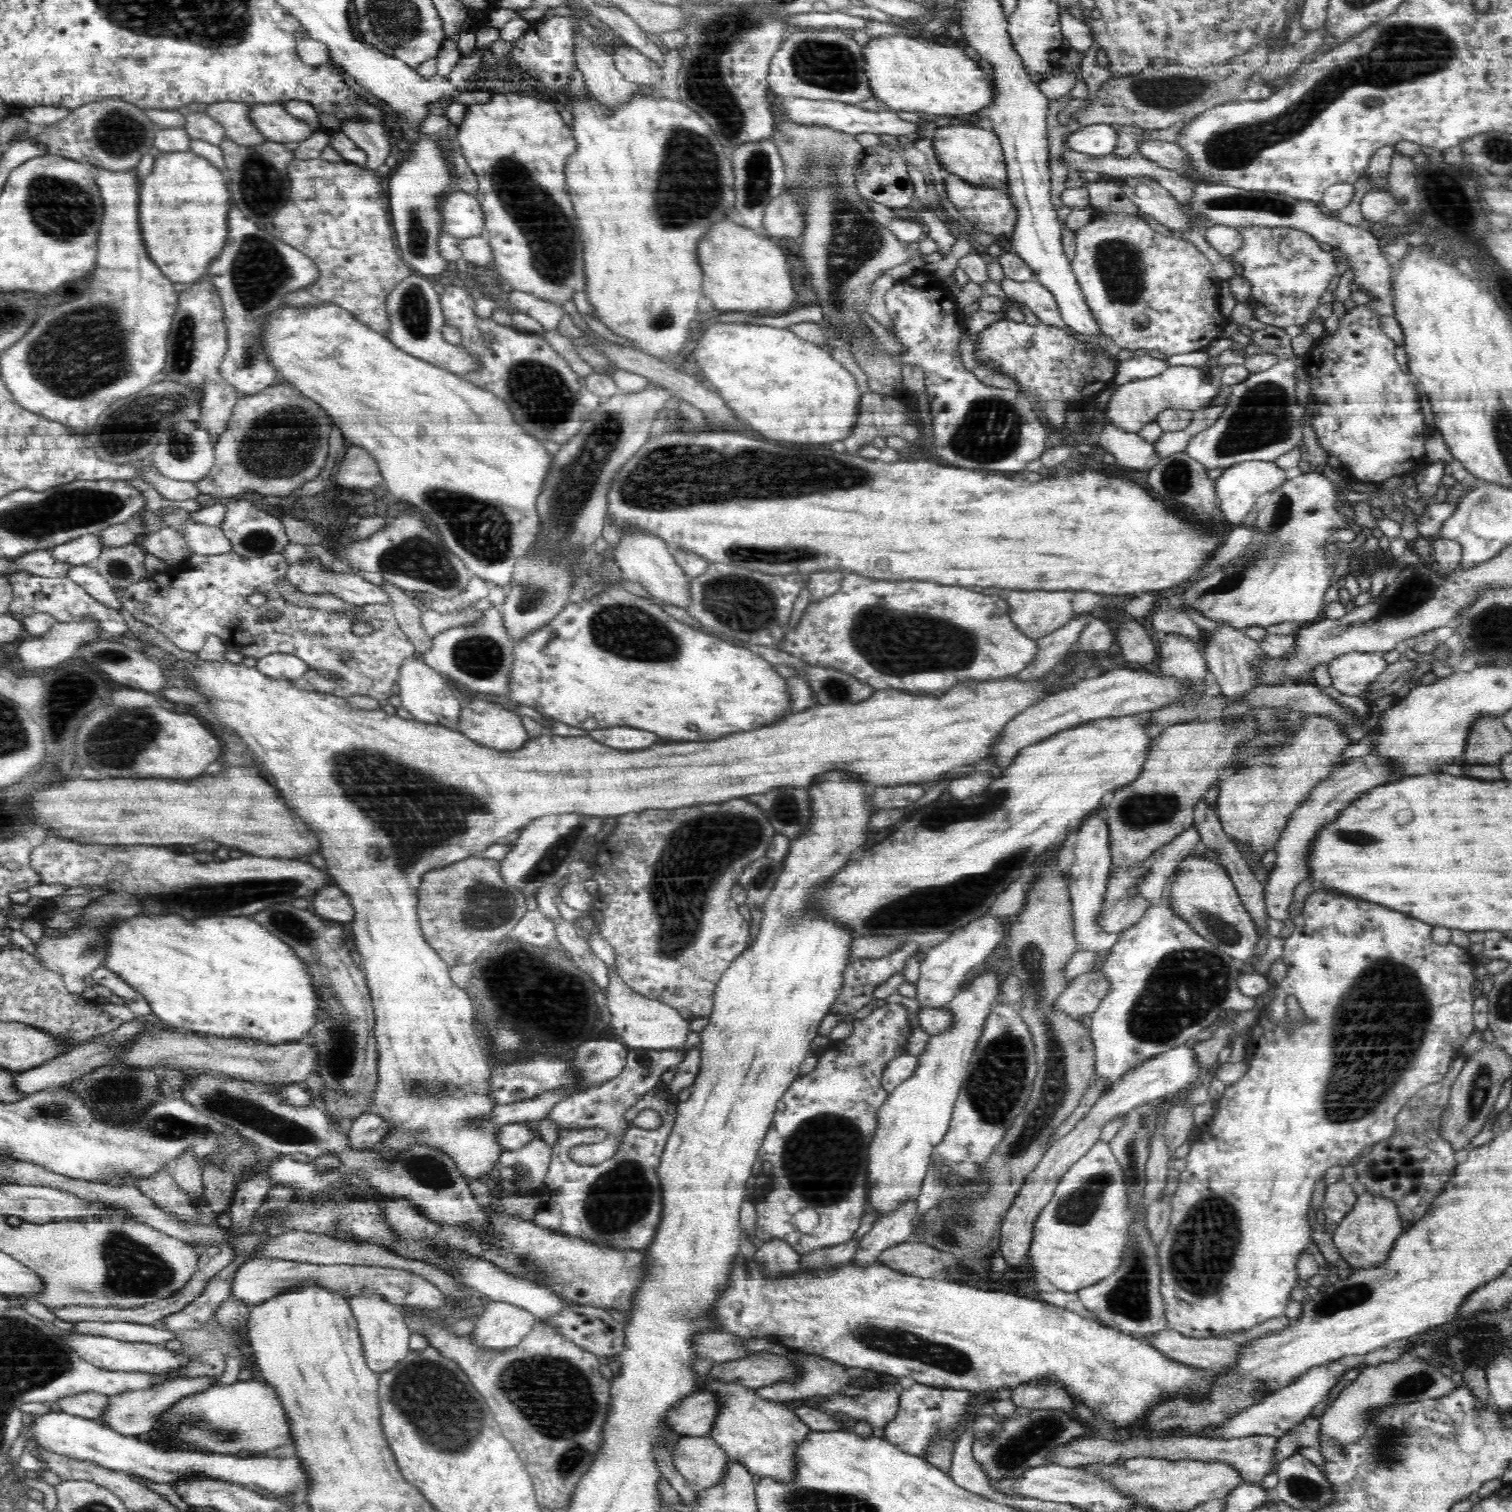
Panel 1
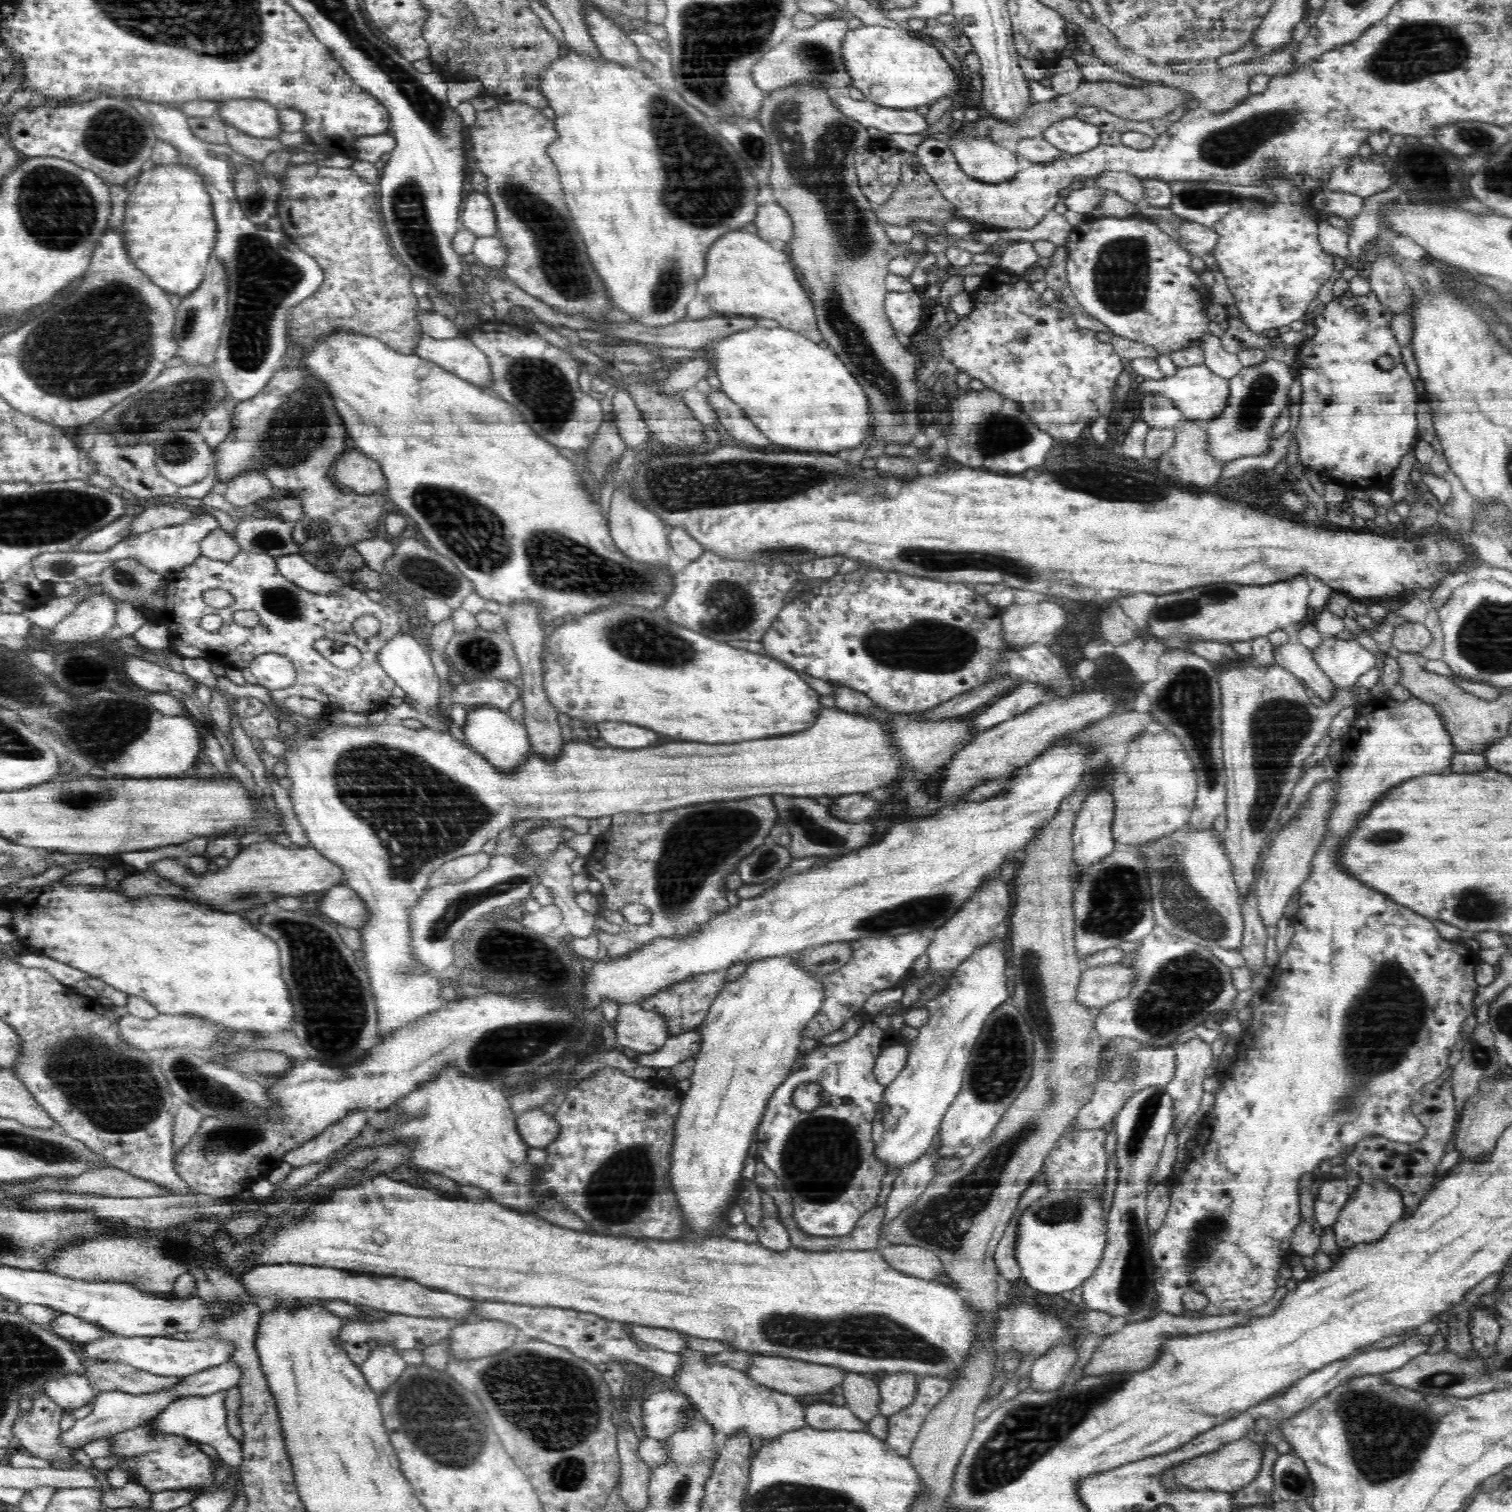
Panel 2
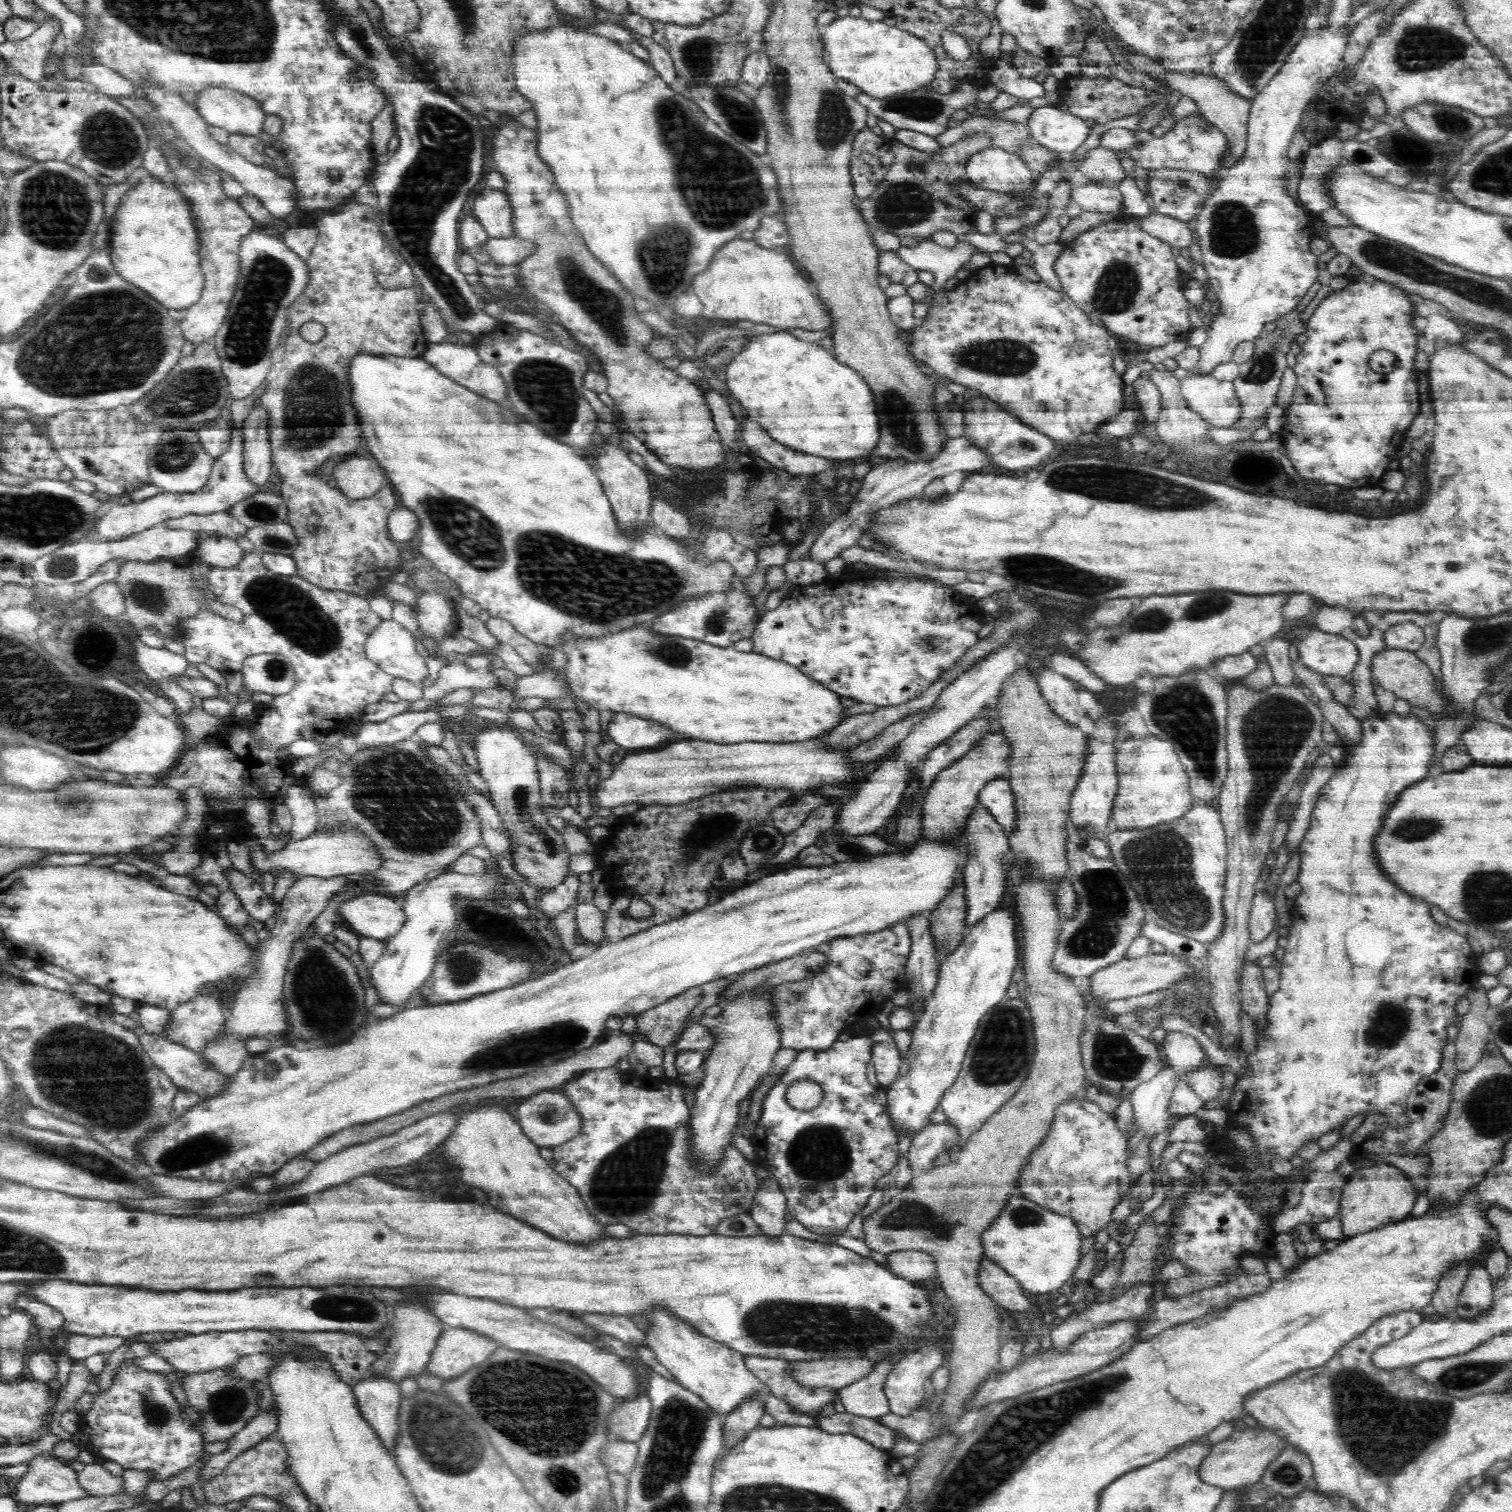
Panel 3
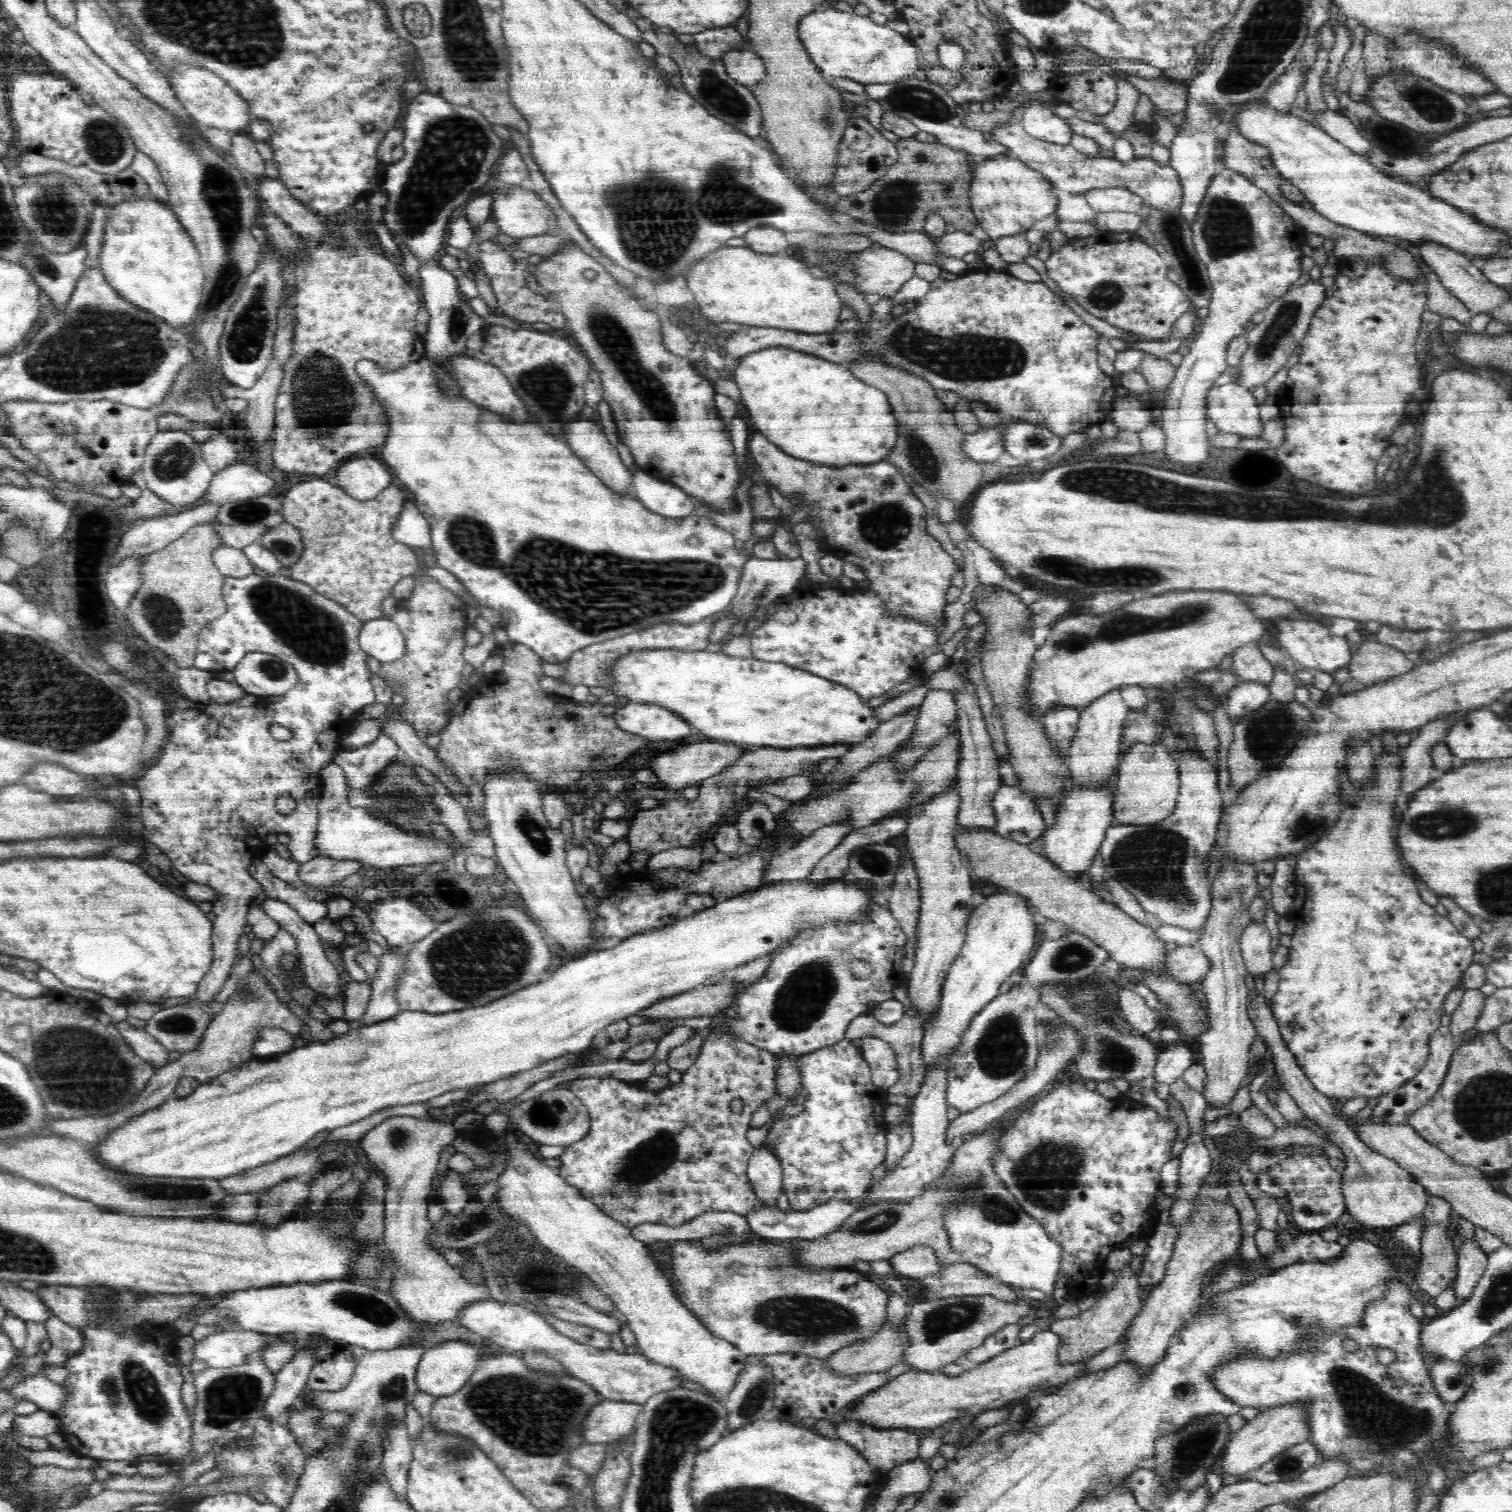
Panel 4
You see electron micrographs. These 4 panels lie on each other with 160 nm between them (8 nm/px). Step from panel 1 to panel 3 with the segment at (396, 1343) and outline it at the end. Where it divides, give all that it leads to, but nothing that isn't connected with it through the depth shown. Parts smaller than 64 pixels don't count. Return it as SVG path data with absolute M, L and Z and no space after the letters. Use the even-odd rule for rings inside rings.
M369 1378L360 1379L352 1388L358 1407L364 1415L364 1421L372 1426L372 1430L382 1440L384 1446L395 1456L394 1448L398 1439L398 1411L402 1394L400 1384L392 1383L392 1379Z

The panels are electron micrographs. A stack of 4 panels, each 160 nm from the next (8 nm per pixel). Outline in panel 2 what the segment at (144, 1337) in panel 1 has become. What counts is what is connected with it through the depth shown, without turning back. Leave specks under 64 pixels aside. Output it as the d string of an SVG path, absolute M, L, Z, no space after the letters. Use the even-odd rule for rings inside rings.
M70 1313L58 1316L54 1322L50 1322L48 1328L71 1342L91 1343L107 1337L106 1332L96 1326L96 1323L89 1323L88 1320L80 1319Z

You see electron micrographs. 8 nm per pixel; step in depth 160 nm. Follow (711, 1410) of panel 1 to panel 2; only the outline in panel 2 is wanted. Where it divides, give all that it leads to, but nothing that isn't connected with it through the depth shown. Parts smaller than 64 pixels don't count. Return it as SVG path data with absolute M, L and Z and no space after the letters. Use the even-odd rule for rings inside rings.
M669 1389L650 1394L642 1405L644 1433L658 1441L670 1437L678 1426L688 1422L681 1410L688 1408L689 1401L683 1392Z

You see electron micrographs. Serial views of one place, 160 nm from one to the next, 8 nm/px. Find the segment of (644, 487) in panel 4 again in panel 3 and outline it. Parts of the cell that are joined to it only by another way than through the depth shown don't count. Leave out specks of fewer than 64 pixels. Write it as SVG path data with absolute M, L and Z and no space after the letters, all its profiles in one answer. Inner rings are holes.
M659 494L654 499L652 498L651 523L668 536L678 540L687 540L688 534L690 534L690 517L662 496Z

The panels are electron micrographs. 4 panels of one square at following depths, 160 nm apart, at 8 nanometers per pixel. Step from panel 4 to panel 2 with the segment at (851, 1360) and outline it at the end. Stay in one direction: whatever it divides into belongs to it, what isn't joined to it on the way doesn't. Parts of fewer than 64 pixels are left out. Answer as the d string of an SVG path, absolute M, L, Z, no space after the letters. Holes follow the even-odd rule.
M751 1356L751 1365L744 1372L756 1381L768 1388L776 1389L778 1392L789 1394L795 1397L826 1393L835 1385L842 1384L844 1375L848 1370L826 1364L814 1364L801 1360L792 1360L777 1356Z

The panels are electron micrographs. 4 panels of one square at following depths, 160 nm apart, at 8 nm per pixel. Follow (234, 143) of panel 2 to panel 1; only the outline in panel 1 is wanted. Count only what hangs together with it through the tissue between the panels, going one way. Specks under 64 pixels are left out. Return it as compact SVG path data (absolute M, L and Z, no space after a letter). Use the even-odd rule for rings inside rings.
M224 101L209 104L205 111L224 127L226 137L233 143L238 143L242 147L261 149L267 140L257 131L256 125L248 116L249 105L246 103Z

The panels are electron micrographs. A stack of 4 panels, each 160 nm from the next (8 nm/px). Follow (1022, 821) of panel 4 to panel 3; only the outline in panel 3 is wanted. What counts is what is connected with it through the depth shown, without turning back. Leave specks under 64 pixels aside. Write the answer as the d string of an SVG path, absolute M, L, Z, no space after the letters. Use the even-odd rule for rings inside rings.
M1007 776L987 782L979 792L977 800L1007 832L1014 832L1015 796Z

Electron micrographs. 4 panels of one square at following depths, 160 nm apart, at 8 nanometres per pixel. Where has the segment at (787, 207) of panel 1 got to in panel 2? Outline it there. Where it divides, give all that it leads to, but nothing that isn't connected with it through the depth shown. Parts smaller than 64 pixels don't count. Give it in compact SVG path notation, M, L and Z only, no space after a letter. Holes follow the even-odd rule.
M768 203L757 208L755 222L757 232L762 240L792 240L793 224L788 211L778 203Z

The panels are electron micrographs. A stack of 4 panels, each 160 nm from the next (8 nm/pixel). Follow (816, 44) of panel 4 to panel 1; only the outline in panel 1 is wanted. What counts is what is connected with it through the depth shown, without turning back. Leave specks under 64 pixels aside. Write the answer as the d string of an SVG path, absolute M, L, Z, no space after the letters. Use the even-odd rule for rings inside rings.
M889 35L870 39L868 48L864 50L868 83L874 91L874 98L878 98L889 105L896 112L918 112L923 116L931 114L950 114L952 118L968 118L970 115L986 111L992 104L992 79L974 62L964 47L956 44L940 46L940 40L928 42L928 38L919 39L903 35Z

